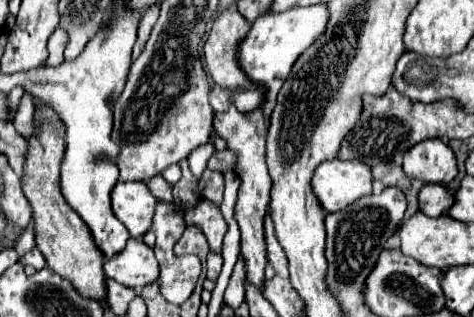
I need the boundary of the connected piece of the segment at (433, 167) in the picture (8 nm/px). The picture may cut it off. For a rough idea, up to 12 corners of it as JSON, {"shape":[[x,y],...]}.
{"shape":[[441,139],[403,155],[403,171],[423,183],[447,185],[457,157]]}

